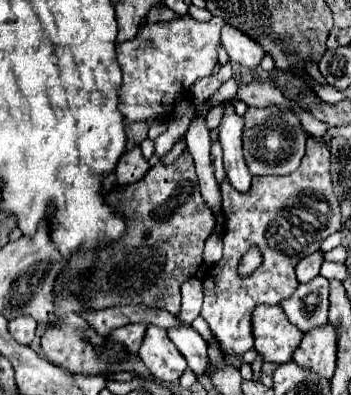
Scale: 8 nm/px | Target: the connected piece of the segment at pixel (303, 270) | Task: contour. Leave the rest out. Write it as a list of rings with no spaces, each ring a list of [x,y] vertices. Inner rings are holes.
[[[316,252],[316,254],[310,254],[310,256],[302,258],[296,266],[296,280],[300,284],[310,282],[314,276],[318,276],[320,264],[322,264],[322,252]]]

